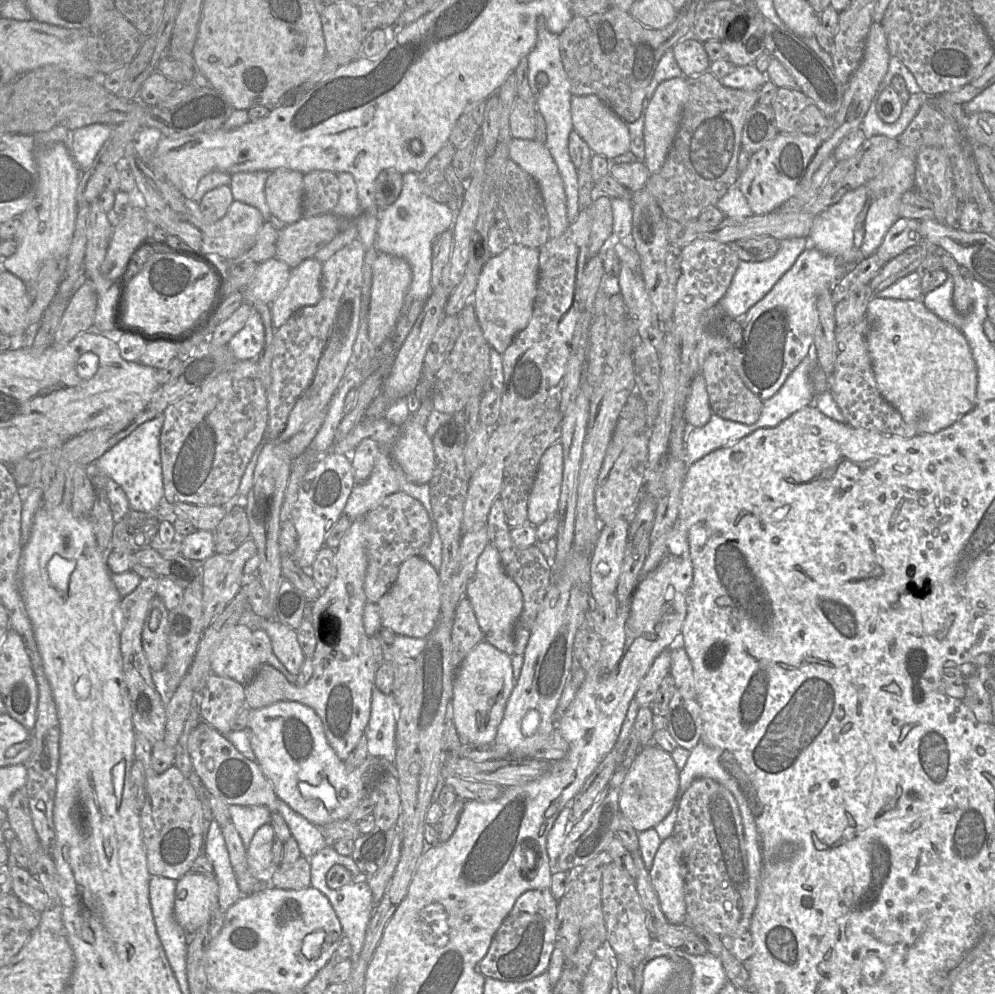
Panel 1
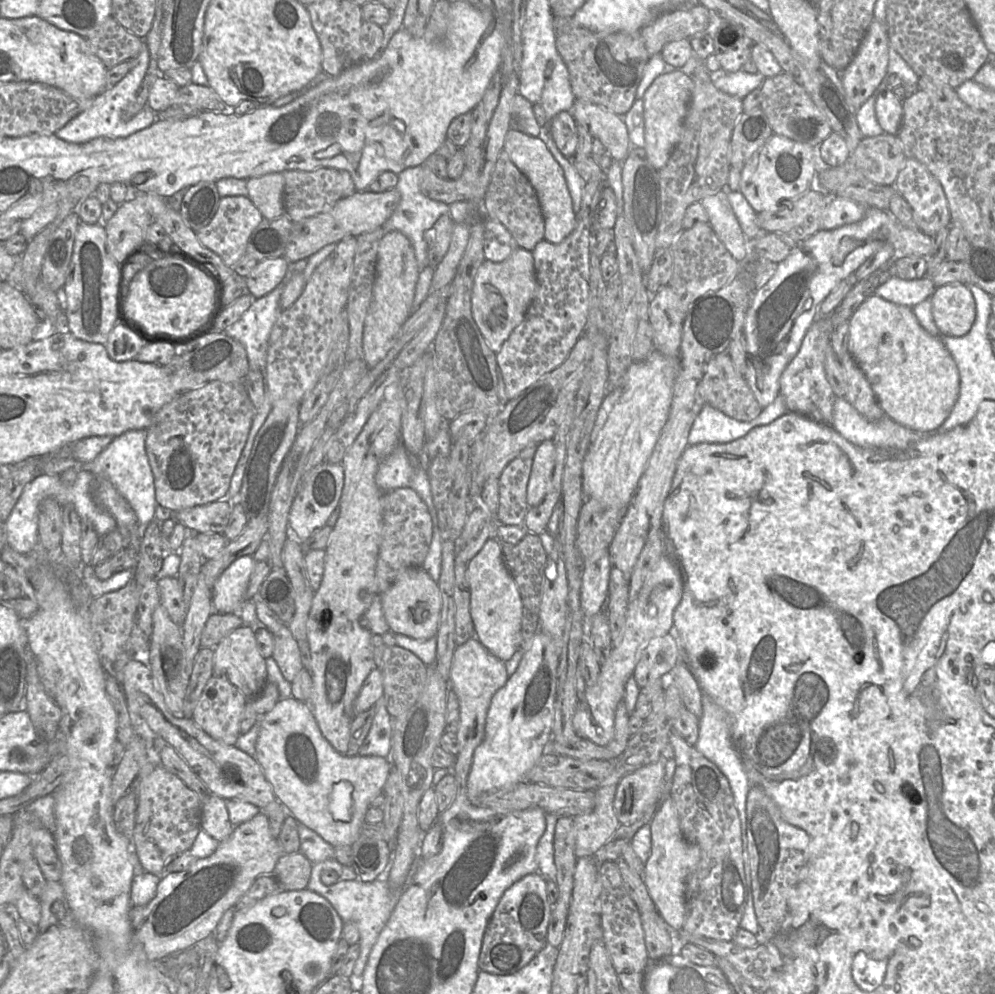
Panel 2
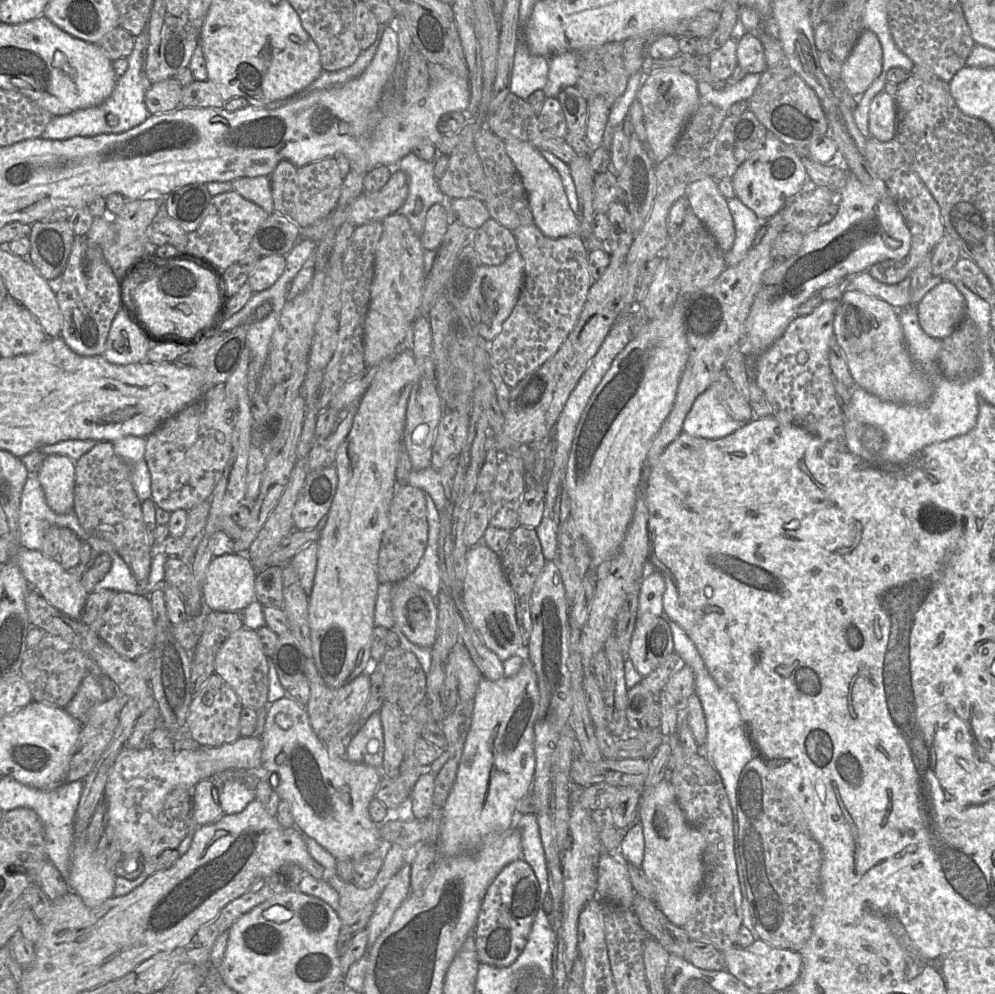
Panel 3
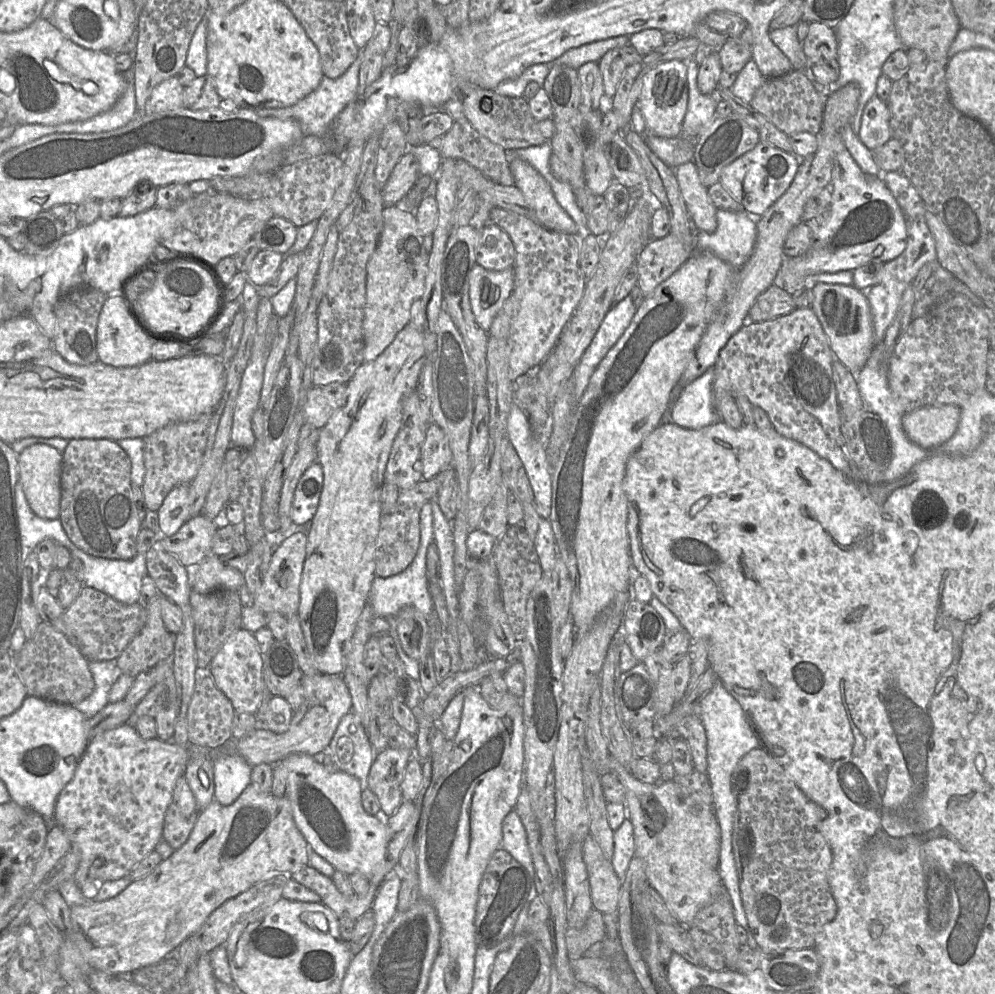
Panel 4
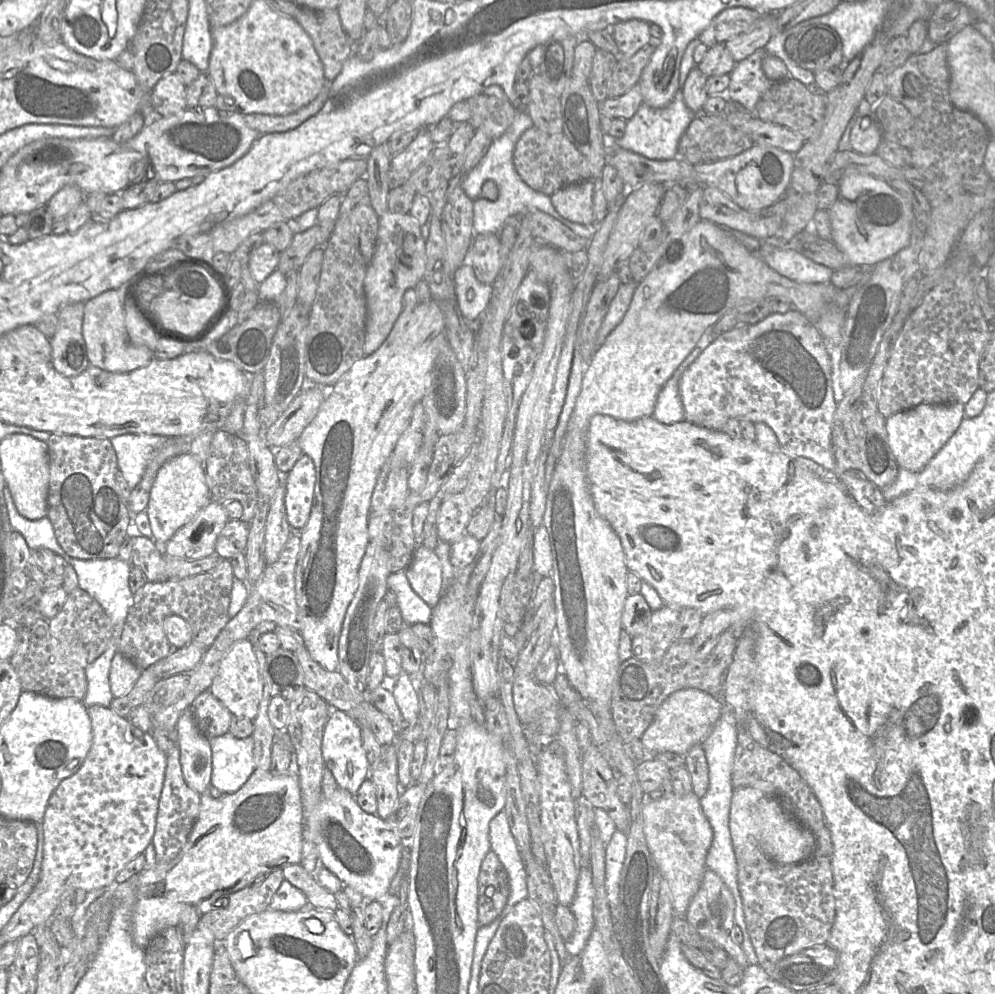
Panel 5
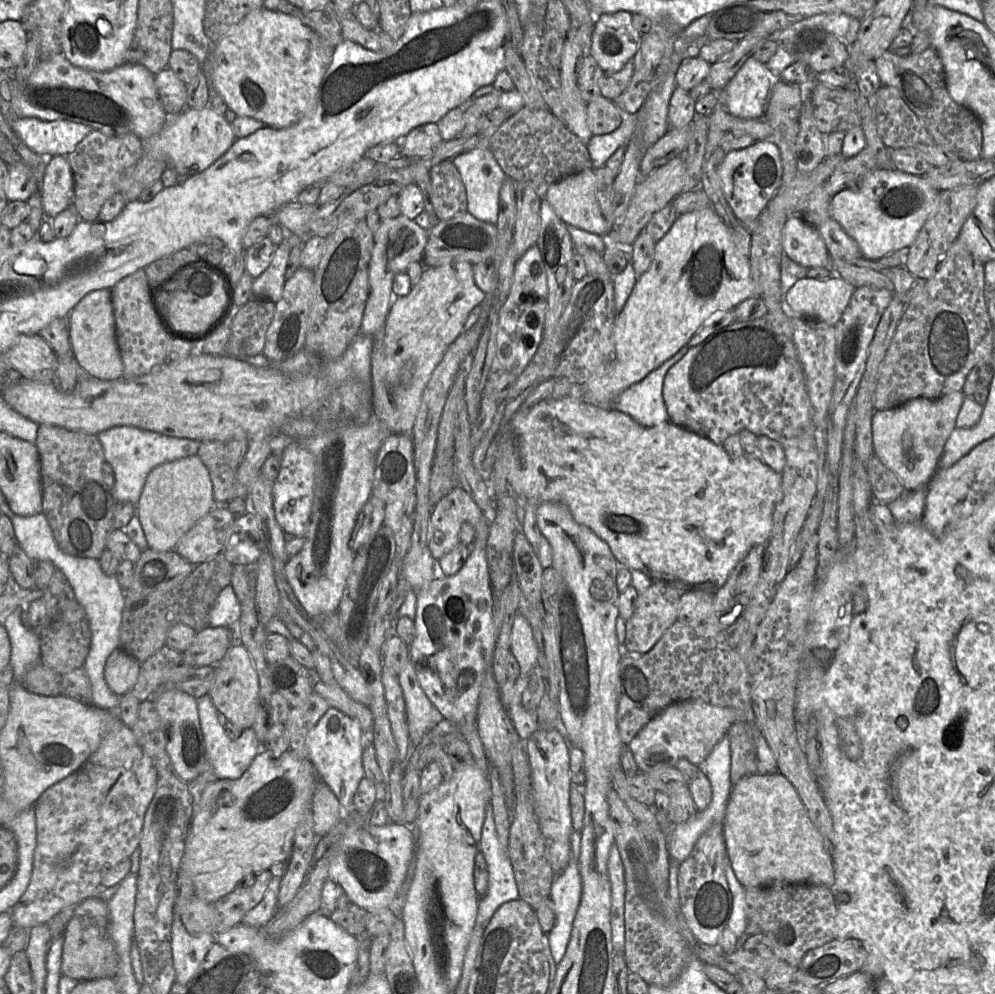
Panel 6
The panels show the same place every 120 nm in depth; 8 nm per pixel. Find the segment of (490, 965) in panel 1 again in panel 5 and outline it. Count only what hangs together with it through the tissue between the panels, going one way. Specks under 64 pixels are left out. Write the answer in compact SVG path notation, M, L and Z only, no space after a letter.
M490 851L484 857L478 878L478 924L491 924L505 914L510 895L509 878L498 856Z

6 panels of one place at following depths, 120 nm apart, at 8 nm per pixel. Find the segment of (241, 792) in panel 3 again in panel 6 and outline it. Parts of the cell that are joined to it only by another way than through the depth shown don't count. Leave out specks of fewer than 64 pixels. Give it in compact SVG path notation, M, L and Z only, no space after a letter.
M210 695L197 699L200 725L205 742L206 756L218 779L237 779L249 768L254 758L263 748L252 728L243 730L240 737L231 740L224 729L224 721L215 708Z

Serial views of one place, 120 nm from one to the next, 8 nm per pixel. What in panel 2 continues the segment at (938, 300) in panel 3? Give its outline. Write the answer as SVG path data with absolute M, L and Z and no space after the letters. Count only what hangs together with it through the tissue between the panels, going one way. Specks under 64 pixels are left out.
M953 282L935 289L931 298L931 312L939 331L946 336L967 334L976 318L976 304L967 286Z

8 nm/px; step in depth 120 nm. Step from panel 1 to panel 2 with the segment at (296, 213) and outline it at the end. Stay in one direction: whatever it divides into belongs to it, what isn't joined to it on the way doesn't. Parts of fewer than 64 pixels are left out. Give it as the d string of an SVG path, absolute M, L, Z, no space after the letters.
M269 173L246 180L248 198L265 219L285 215L283 193L285 179L282 173Z

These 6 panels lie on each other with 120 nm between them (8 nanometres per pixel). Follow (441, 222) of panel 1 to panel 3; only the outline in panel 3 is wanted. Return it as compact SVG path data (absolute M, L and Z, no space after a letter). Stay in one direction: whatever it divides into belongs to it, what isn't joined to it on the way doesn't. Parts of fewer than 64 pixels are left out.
M415 154L405 155L393 169L399 169L408 176L408 195L396 213L405 216L412 230L421 236L426 215L434 204L447 205L447 198L434 177L434 161L424 161Z

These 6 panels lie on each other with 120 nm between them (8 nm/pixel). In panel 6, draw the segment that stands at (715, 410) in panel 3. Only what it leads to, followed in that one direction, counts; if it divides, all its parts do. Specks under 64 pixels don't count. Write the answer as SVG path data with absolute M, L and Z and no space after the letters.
M694 345L689 348L688 346L682 347L640 382L623 391L609 408L629 415L645 427L670 422L663 399L664 378L669 368L677 363L692 347Z

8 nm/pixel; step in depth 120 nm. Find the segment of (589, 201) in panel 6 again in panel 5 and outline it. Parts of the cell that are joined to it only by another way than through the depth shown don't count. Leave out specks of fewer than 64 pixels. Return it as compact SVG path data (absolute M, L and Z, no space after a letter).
M594 181L570 185L550 195L556 211L570 222L591 227L593 223Z

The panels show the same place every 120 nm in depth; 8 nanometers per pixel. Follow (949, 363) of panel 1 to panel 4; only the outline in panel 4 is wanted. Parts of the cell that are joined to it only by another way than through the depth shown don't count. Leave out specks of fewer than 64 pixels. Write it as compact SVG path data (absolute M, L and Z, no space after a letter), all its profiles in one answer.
M817 283L811 288L813 300L810 308L817 316L830 344L834 358L837 358L852 373L858 373L866 364L874 347L873 323L866 291L853 286Z

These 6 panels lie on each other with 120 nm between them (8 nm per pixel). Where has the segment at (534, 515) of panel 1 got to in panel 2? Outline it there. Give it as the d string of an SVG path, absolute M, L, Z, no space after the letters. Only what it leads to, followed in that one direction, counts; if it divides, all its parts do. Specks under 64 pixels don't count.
M552 440L540 442L537 446L527 485L529 507L541 504L551 491L552 474L555 465L555 447Z

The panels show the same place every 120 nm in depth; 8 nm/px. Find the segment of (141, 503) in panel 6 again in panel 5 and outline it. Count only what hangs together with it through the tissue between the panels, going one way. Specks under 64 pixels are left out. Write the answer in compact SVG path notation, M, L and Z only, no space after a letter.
M191 453L167 461L158 471L146 508L152 539L163 547L173 535L190 522L209 502L210 493L201 461Z

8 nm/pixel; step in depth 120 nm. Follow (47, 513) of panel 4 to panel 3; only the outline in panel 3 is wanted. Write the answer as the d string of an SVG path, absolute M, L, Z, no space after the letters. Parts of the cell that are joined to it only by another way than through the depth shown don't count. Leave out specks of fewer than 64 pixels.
M49 454L37 472L46 502L51 510L57 514L72 510L75 462L65 455Z

